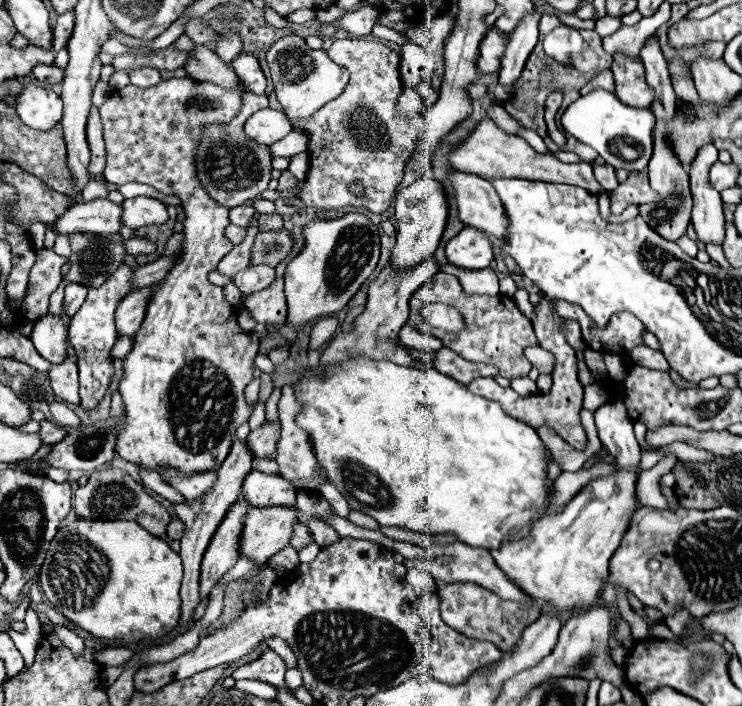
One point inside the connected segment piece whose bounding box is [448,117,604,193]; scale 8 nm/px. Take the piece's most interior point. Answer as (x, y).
(486, 151)

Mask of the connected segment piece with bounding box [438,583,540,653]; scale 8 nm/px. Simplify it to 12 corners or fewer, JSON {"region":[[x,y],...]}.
{"region":[[476,583],[438,589],[446,625],[512,651],[540,615]]}

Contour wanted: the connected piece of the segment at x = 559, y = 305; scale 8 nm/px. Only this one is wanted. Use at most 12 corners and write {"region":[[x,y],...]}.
{"region":[[554,301],[560,317],[576,319],[594,351],[626,355],[642,343],[644,325],[632,313],[616,313],[606,327],[580,305]]}

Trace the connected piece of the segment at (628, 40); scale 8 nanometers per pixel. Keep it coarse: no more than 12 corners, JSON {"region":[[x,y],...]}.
{"region":[[664,1],[656,15],[632,27],[622,25],[602,37],[610,55],[626,51],[638,55],[644,39],[670,19],[670,3]]}

